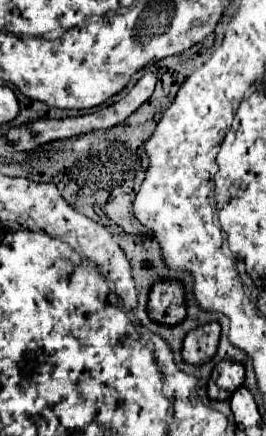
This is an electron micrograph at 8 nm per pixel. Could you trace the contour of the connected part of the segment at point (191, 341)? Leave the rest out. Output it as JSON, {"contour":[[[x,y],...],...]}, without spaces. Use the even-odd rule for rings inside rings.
{"contour":[[[208,323],[200,329],[190,331],[184,339],[182,359],[190,365],[208,363],[216,355],[218,339],[220,339],[220,325],[218,323]]]}

